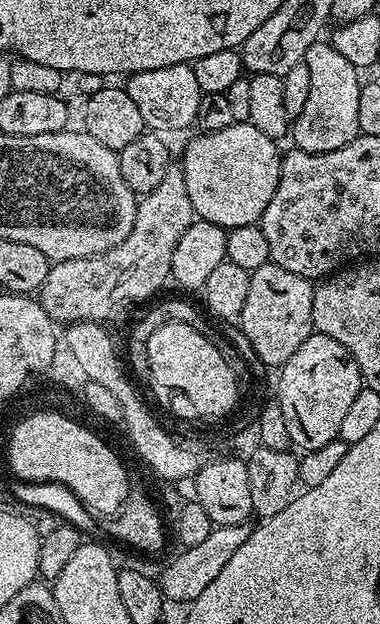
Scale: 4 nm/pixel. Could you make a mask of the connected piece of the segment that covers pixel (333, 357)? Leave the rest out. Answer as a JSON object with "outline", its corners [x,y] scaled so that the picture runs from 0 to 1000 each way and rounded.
{"outline":[[[824,535],[758,572],[758,579],[729,596],[732,601],[732,633],[726,643],[747,662],[747,676],[758,681],[758,700],[776,718],[795,716],[797,724],[821,720],[842,720],[850,713],[863,713],[863,707],[889,702],[895,694],[895,679],[903,678],[905,668],[916,663],[916,655],[947,630],[958,619],[958,609],[926,566],[895,553],[895,546],[874,546],[874,540],[861,537]]]}

